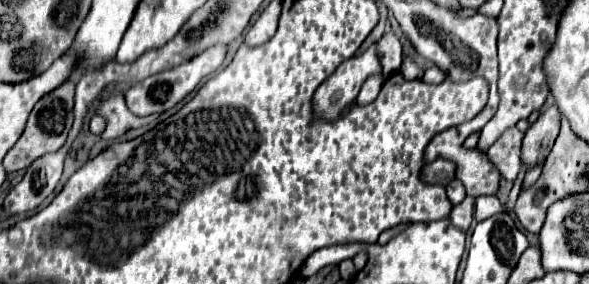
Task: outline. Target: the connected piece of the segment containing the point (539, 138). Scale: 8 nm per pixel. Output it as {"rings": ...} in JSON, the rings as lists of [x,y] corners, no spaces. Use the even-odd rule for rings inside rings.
{"rings":[[[551,106],[525,132],[525,138],[521,144],[521,162],[525,170],[531,170],[545,162],[557,134],[559,134],[559,110]]]}

